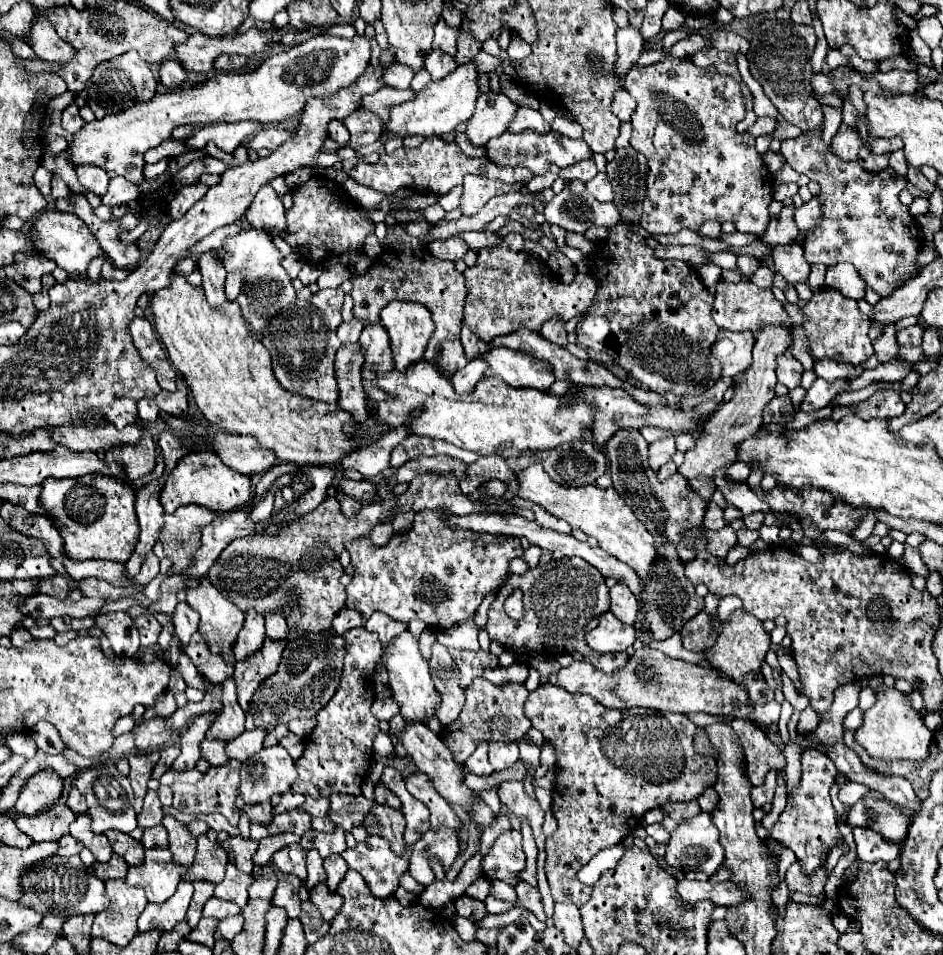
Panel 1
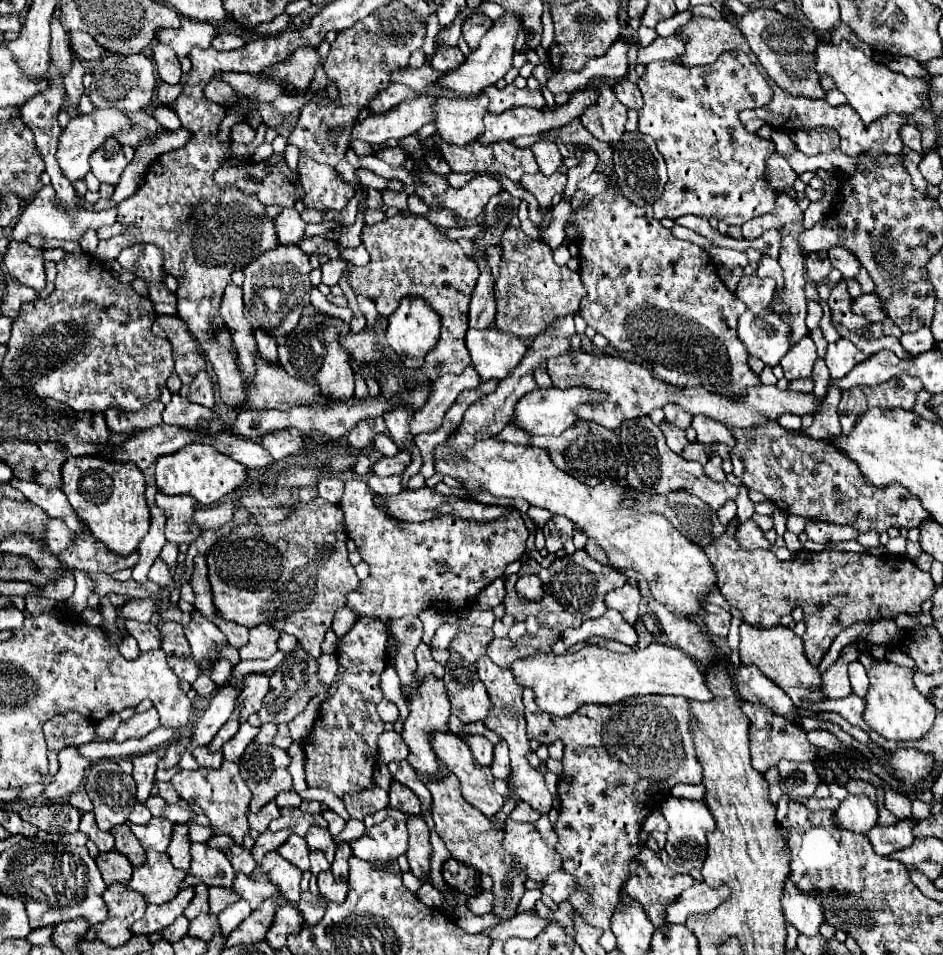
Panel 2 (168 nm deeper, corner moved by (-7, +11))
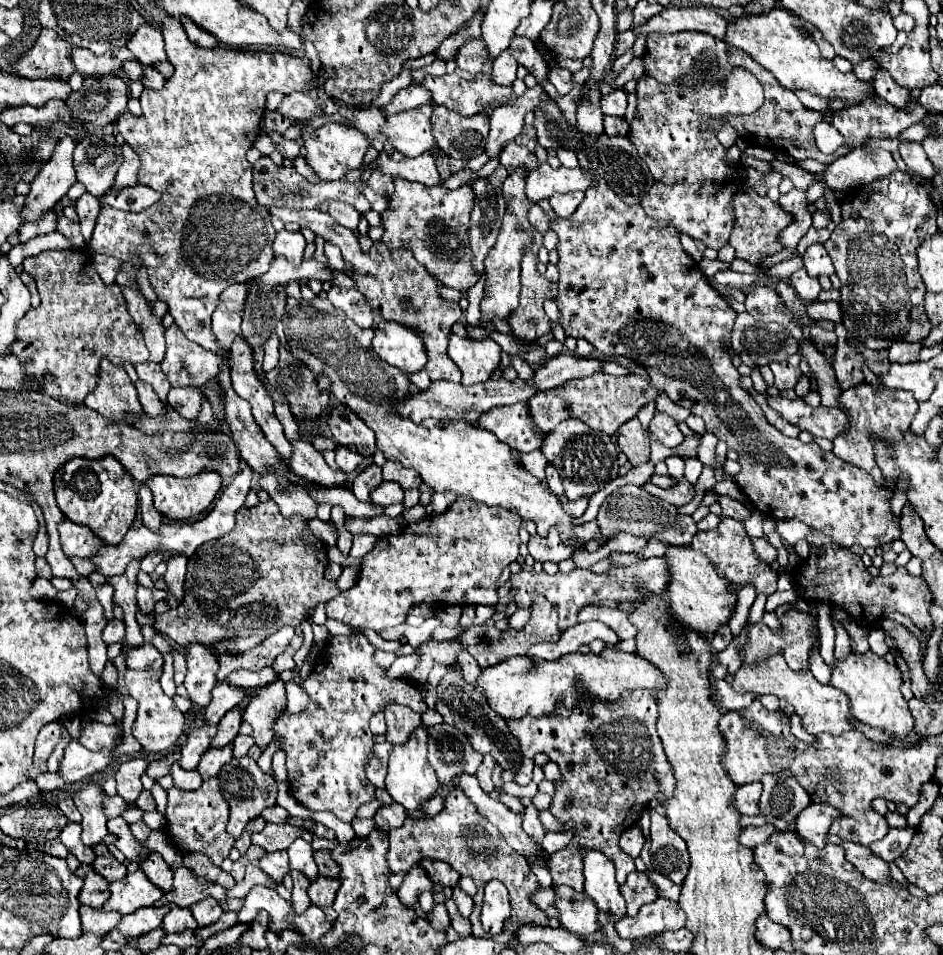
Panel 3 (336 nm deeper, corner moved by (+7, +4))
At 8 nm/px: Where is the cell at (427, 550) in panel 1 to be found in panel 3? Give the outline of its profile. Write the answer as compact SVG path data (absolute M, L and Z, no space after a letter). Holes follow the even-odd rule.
M456 497L448 511L426 517L420 523L406 525L398 535L378 539L374 549L362 559L360 577L348 591L340 593L326 603L326 615L344 621L358 629L388 629L406 621L410 607L416 603L446 603L446 605L496 605L498 603L498 579L504 567L516 561L520 555L520 515L502 507L486 507L474 503L474 499Z

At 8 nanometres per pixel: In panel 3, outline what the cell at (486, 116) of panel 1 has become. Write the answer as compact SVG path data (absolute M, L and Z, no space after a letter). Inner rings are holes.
M422 105L410 111L388 115L382 133L396 151L406 157L418 157L436 145L430 129L430 115L432 105Z

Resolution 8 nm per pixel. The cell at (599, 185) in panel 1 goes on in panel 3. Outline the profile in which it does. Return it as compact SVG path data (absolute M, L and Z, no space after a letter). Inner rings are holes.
M580 191L566 193L566 195L552 195L550 205L552 205L552 209L556 211L558 217L570 217L578 209L582 199L584 199L584 195Z

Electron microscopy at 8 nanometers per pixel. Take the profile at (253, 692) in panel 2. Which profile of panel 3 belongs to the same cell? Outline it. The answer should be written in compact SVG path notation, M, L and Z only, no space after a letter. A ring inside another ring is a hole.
M236 707L232 711L228 711L220 723L218 723L218 733L216 737L212 739L212 747L224 747L228 745L236 735L238 735L238 729L240 729L240 723L242 723L242 711Z

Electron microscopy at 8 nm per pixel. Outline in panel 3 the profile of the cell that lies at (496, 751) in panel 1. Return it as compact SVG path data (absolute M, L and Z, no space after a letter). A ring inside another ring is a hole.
M484 755L484 761L482 761L482 765L478 767L478 771L476 771L476 779L480 781L480 787L486 791L486 793L490 793L490 791L494 791L494 783L492 783L492 769L494 769L494 759L490 757L490 755Z

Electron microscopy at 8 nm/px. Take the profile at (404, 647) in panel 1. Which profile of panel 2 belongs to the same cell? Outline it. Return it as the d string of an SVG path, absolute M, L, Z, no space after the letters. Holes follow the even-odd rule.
M428 674L424 678L424 682L420 682L416 696L410 702L410 716L404 722L404 732L402 738L410 748L408 754L408 762L414 766L414 770L422 772L422 774L434 774L438 770L438 760L430 748L428 742L428 734L432 732L448 732L448 716L450 716L450 704L448 704L448 692L442 680L438 680L436 676Z

